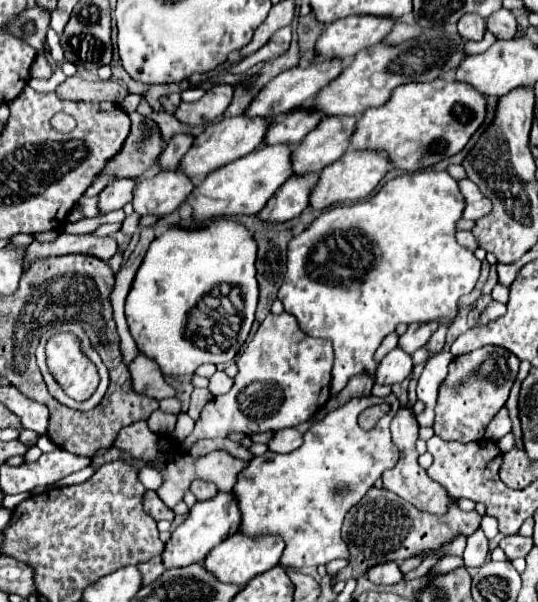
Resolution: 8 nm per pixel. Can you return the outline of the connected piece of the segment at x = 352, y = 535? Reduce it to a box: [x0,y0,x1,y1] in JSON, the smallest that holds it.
[340,487,482,581]

